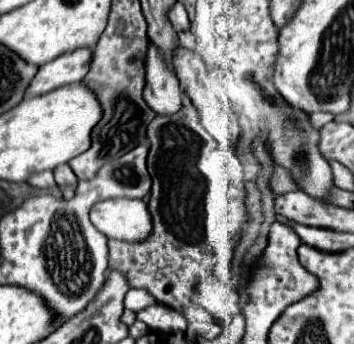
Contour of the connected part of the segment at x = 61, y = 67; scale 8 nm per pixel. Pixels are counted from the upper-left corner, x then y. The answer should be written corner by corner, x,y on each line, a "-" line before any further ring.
76,49
72,53
56,57
54,61
48,61
32,79
26,95
44,95
52,89
80,83
90,69
90,61
92,49

